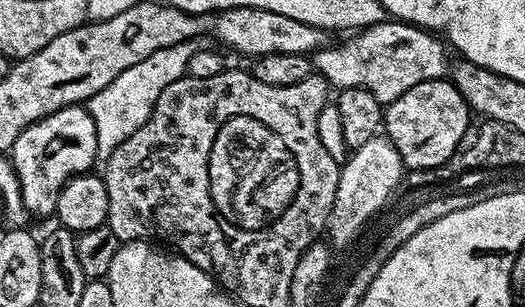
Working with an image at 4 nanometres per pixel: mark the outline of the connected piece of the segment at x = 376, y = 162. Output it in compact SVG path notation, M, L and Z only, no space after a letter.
M386 135L369 138L365 146L354 149L349 159L339 169L337 198L333 198L331 218L327 221L326 231L331 232L335 244L347 244L383 207L395 192L395 187L404 179L405 169L401 154Z

